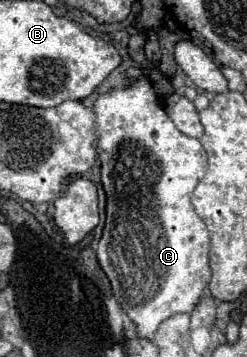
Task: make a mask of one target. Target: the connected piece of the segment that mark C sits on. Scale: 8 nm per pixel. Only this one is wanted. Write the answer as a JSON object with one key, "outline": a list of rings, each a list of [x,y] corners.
{"outline":[[[135,80],[133,88],[131,90],[111,90],[107,94],[101,94],[95,102],[95,116],[97,116],[97,154],[101,158],[101,182],[103,182],[103,188],[107,192],[107,222],[105,222],[105,230],[103,230],[103,236],[101,236],[101,242],[99,242],[99,248],[97,248],[97,258],[99,258],[99,264],[103,268],[103,272],[107,274],[109,282],[111,282],[111,288],[113,288],[113,296],[119,298],[119,304],[123,306],[123,310],[129,314],[129,318],[137,324],[137,330],[143,338],[153,338],[157,326],[173,316],[173,314],[179,314],[179,312],[191,312],[209,278],[211,278],[211,270],[209,270],[209,232],[205,228],[205,222],[195,214],[193,206],[191,206],[191,194],[195,190],[195,186],[199,184],[199,180],[205,176],[207,172],[207,154],[201,146],[201,142],[197,138],[189,138],[185,136],[183,132],[179,132],[175,128],[175,124],[171,122],[171,118],[165,114],[164,104],[159,102],[159,98],[155,96],[149,80]]]}

